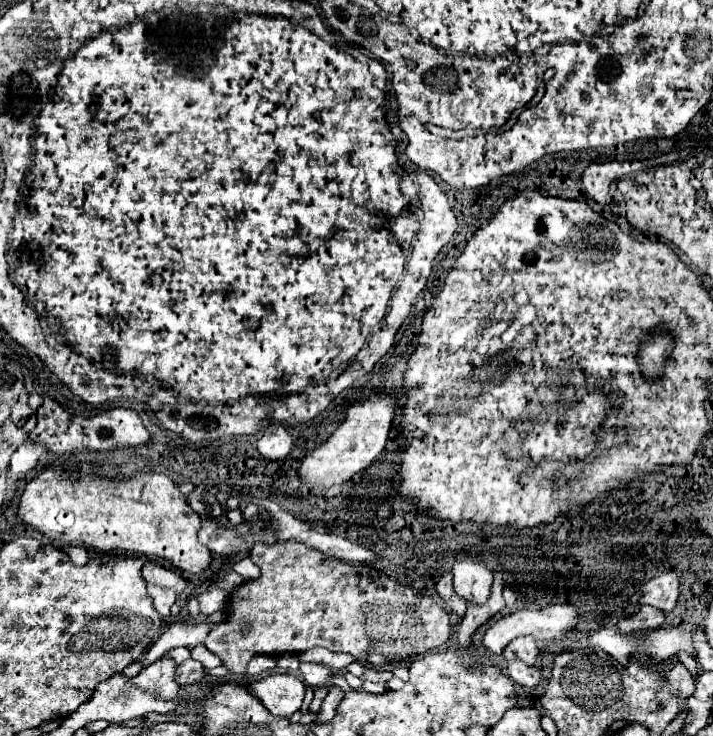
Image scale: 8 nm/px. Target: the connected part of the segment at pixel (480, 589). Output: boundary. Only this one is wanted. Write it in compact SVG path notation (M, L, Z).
M461 557L453 565L455 593L473 605L483 605L491 595L493 573L475 557Z

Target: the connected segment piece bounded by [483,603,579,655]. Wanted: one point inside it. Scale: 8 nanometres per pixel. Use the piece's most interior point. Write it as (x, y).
(547, 624)

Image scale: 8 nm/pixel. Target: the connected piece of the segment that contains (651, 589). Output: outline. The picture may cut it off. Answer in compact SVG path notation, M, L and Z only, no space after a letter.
M661 573L643 585L639 605L651 605L661 611L671 611L679 597L679 579L673 579L673 573Z

